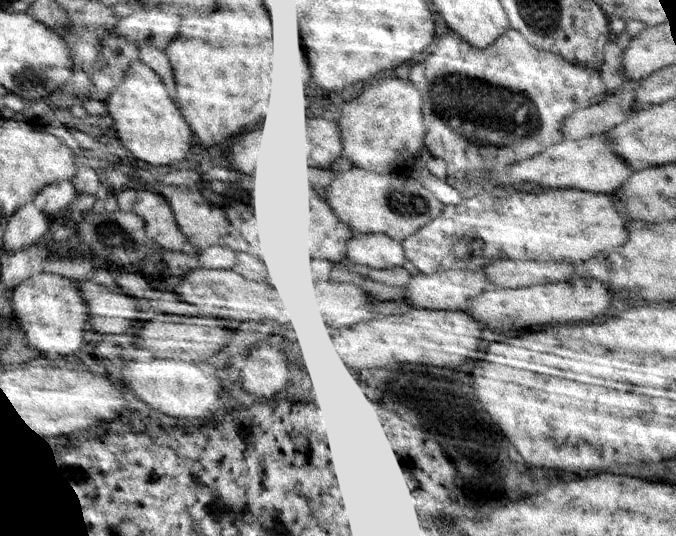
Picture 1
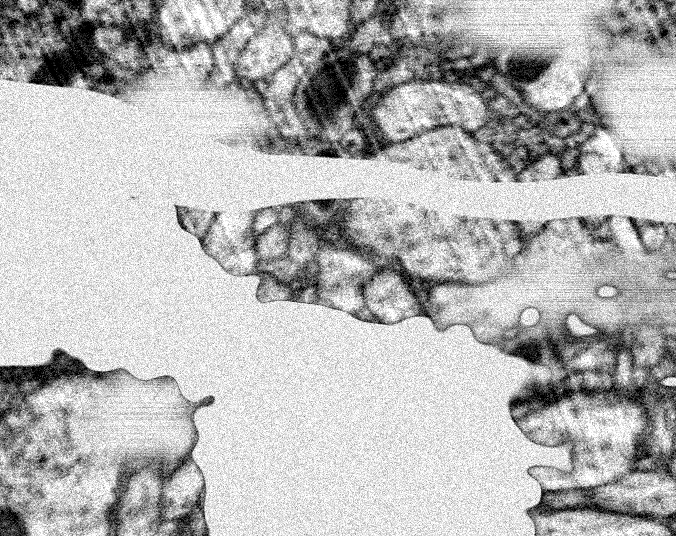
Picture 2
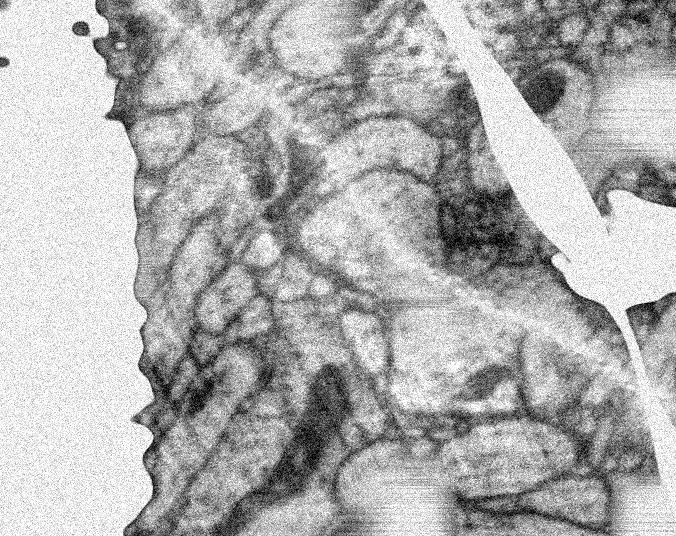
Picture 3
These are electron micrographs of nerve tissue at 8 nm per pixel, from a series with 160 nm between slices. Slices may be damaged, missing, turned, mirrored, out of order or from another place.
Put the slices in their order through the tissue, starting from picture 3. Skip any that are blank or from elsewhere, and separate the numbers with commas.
3, 2, 1

